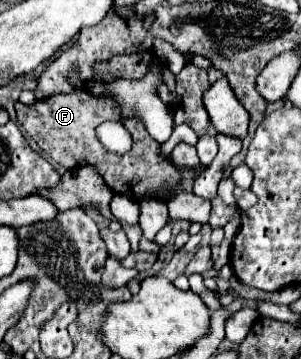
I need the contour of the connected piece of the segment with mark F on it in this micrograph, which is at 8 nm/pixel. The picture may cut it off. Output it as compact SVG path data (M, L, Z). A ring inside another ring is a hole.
M86 87L74 93L60 93L46 101L36 101L32 107L16 103L18 121L24 131L38 143L38 147L58 165L72 169L92 163L100 175L104 177L106 185L132 201L142 201L146 197L162 197L166 191L164 187L174 187L182 175L160 155L160 143L150 137L144 123L138 117L124 117L120 107L104 97L96 97L88 93ZM102 121L120 121L132 135L132 147L126 155L114 155L102 147L96 137L96 127Z

